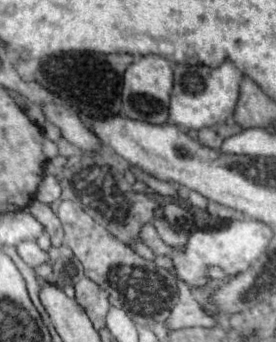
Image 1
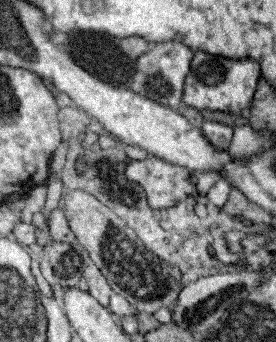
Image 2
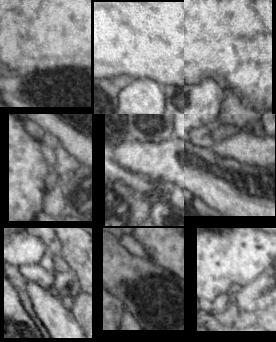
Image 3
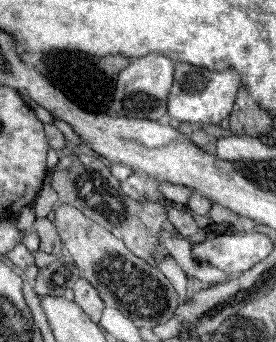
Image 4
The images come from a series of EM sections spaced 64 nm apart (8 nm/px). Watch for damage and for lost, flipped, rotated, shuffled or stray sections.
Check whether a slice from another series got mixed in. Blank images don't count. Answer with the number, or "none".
none

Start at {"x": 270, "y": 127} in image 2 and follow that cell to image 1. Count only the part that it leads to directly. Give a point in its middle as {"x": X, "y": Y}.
{"x": 254, "y": 110}

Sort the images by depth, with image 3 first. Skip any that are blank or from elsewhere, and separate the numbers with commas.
3, 1, 4, 2

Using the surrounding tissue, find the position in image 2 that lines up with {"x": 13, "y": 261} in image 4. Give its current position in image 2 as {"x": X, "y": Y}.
{"x": 25, "y": 239}

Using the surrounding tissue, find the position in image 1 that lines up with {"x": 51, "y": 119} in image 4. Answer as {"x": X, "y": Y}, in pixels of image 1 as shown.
{"x": 49, "y": 119}

